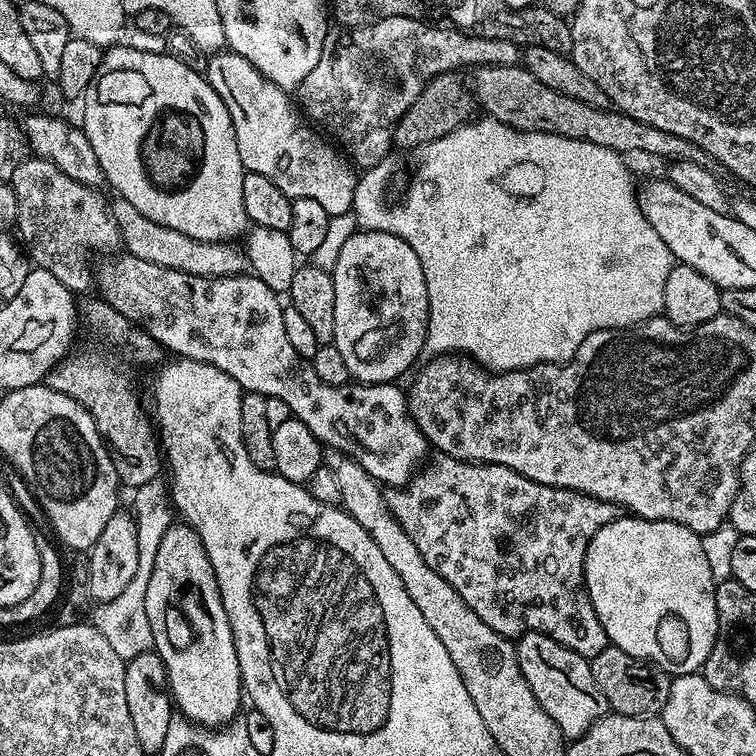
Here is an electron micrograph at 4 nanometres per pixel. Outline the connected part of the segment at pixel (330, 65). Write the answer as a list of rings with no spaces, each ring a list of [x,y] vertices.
[[[395,16],[341,31],[341,36],[333,35],[324,41],[318,66],[295,89],[303,115],[319,125],[357,169],[367,170],[385,163],[388,151],[394,148],[392,132],[397,122],[436,76],[456,72],[459,64],[521,63],[522,52],[515,44],[473,36],[452,26],[440,27],[444,26]]]

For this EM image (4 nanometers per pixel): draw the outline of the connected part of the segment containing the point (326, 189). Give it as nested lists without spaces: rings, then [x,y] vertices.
[[[221,50],[209,60],[206,79],[234,122],[245,173],[262,174],[292,200],[314,198],[333,218],[349,215],[358,199],[357,169],[297,111],[293,97],[237,52]]]

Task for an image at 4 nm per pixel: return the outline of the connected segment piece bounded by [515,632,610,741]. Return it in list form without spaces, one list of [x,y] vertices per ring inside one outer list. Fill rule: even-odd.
[[[525,632],[515,641],[518,666],[522,670],[522,678],[530,682],[530,690],[534,690],[534,698],[538,698],[538,706],[546,710],[558,726],[558,730],[569,741],[577,740],[594,722],[609,715],[606,694],[598,690],[598,682],[594,682],[591,663],[574,650],[554,642],[541,632]]]

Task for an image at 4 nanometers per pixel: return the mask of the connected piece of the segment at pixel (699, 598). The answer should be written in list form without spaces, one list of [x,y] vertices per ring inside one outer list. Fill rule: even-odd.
[[[624,514],[610,521],[606,526],[602,526],[602,530],[598,530],[598,534],[594,534],[594,538],[588,543],[588,549],[584,555],[584,588],[594,606],[594,614],[598,614],[598,622],[602,622],[602,626],[606,630],[611,647],[621,648],[626,654],[661,668],[663,672],[669,673],[673,677],[691,676],[699,673],[718,639],[716,631],[716,623],[718,622],[716,586],[718,581],[714,578],[714,574],[710,574],[710,566],[706,562],[706,554],[702,551],[700,538],[701,533],[690,530],[678,522],[642,520],[638,516]]]

